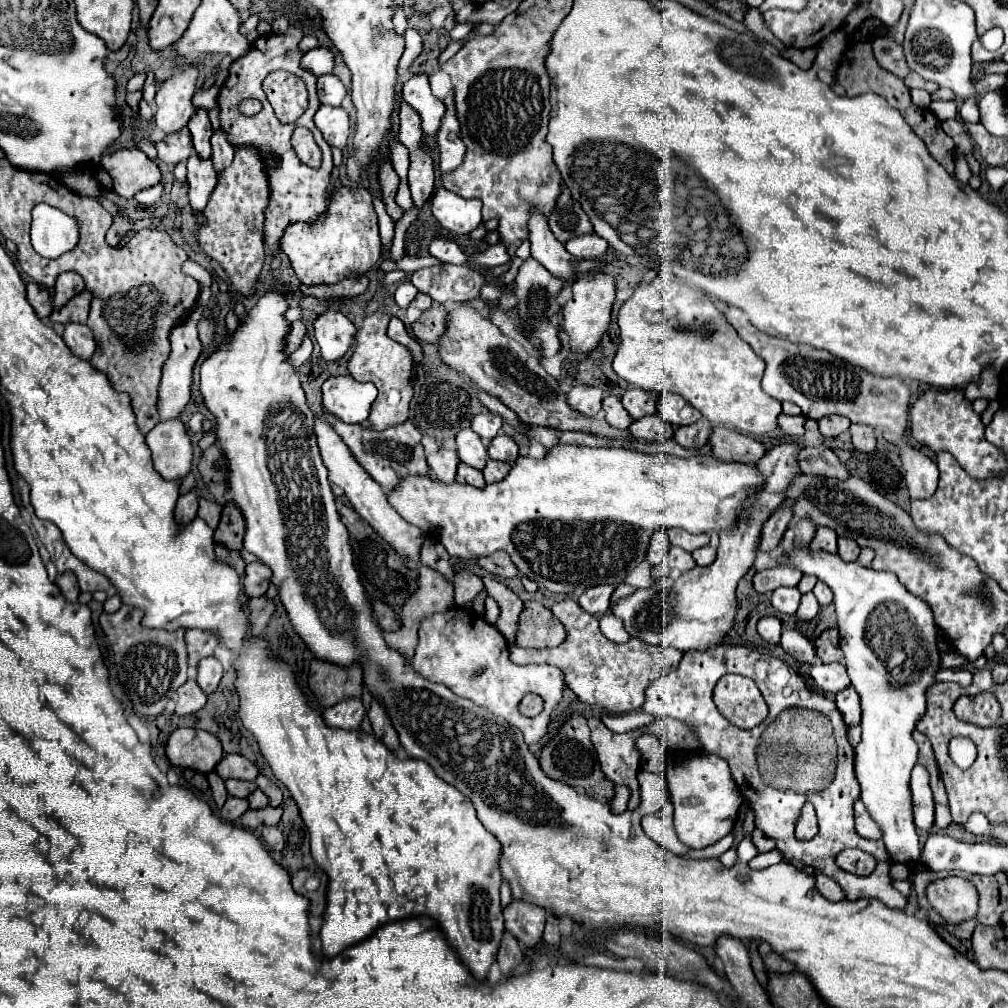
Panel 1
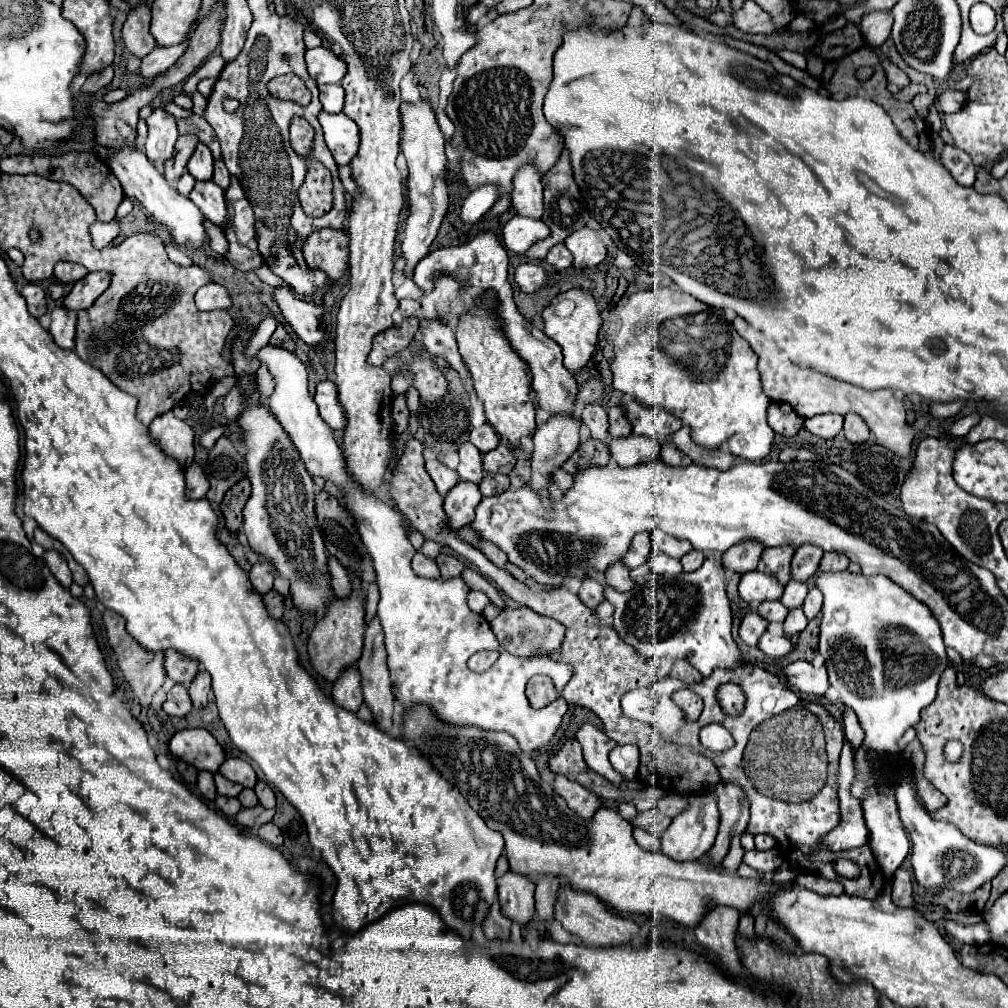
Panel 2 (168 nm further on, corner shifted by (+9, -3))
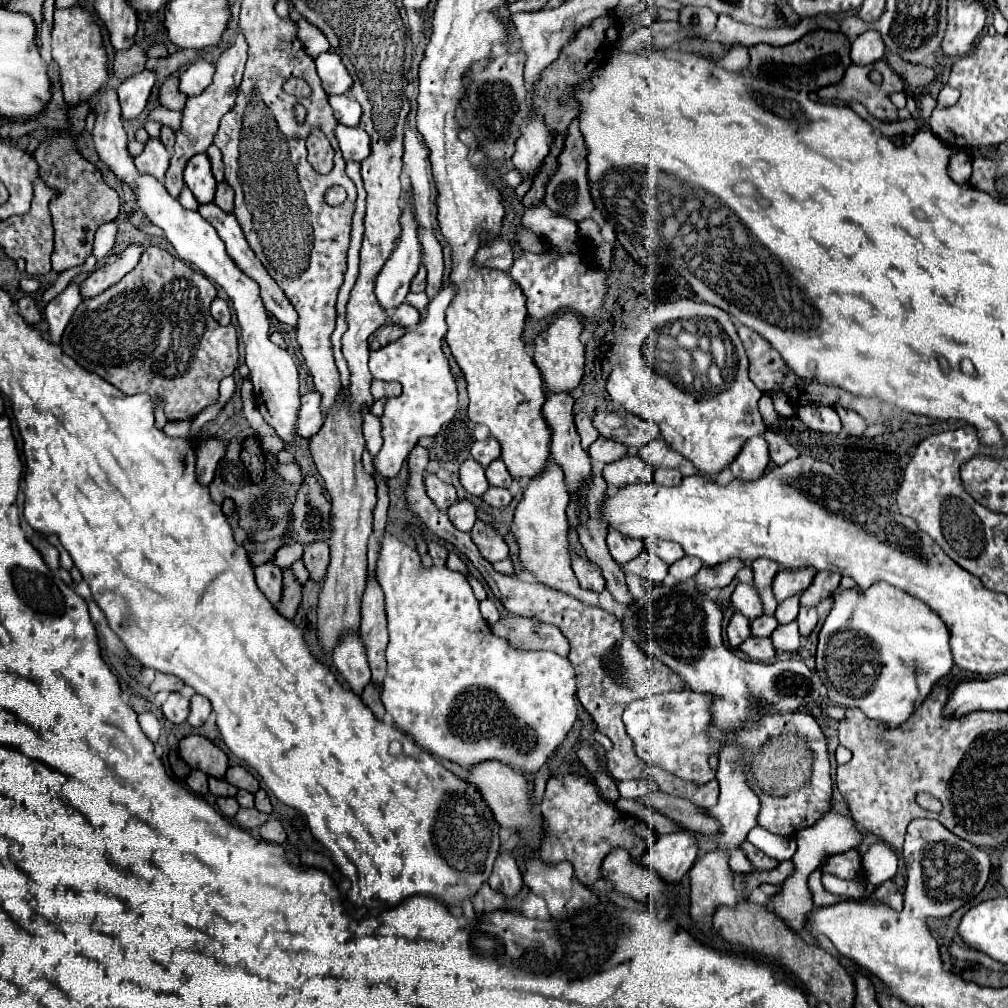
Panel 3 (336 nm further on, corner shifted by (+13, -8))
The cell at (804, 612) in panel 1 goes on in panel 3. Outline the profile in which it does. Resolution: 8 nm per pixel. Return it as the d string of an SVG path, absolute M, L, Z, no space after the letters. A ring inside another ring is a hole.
M790 622L784 626L778 626L770 636L776 652L796 652L800 646L800 632L798 624Z

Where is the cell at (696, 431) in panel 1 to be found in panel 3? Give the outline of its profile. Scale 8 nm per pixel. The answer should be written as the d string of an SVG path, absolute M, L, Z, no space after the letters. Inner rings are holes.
M658 468L654 472L654 482L660 486L678 486L682 482L682 474L672 468Z

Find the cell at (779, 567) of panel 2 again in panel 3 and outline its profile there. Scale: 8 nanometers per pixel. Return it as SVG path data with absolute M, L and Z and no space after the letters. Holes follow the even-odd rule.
M760 558L760 560L752 562L752 570L754 570L754 588L758 590L758 596L764 604L764 614L772 616L776 606L778 606L778 602L772 594L772 580L778 572L778 566L772 560Z

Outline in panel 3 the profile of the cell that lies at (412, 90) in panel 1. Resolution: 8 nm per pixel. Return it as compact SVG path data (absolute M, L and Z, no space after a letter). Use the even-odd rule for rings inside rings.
M414 212L402 216L402 236L392 256L376 278L376 298L384 310L398 308L410 292L410 282L420 266L418 224Z

